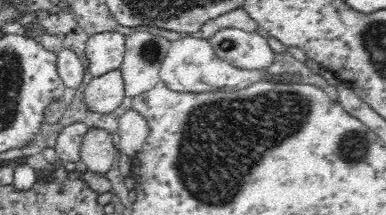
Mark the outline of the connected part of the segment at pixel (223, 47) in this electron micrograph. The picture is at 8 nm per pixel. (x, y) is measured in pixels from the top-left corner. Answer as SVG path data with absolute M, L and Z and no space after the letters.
M225 27L216 30L211 36L206 34L215 54L229 64L239 68L268 68L274 52L267 39L257 31L249 32Z

